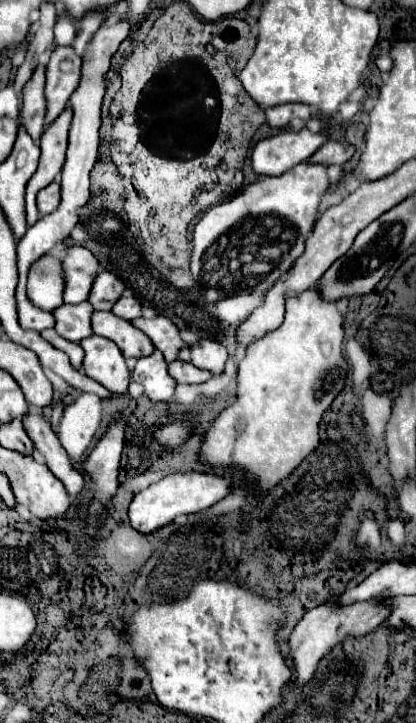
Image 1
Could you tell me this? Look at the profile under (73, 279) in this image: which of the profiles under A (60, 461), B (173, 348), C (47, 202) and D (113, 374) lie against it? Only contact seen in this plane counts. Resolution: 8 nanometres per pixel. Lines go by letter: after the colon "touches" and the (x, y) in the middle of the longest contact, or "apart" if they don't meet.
A: apart
B: apart
C: apart
D: apart

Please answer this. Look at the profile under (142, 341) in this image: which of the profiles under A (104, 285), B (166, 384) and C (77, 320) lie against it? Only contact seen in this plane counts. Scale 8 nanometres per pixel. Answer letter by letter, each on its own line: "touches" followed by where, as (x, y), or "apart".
A: touches (103, 310)
B: touches (146, 355)
C: touches (91, 324)

